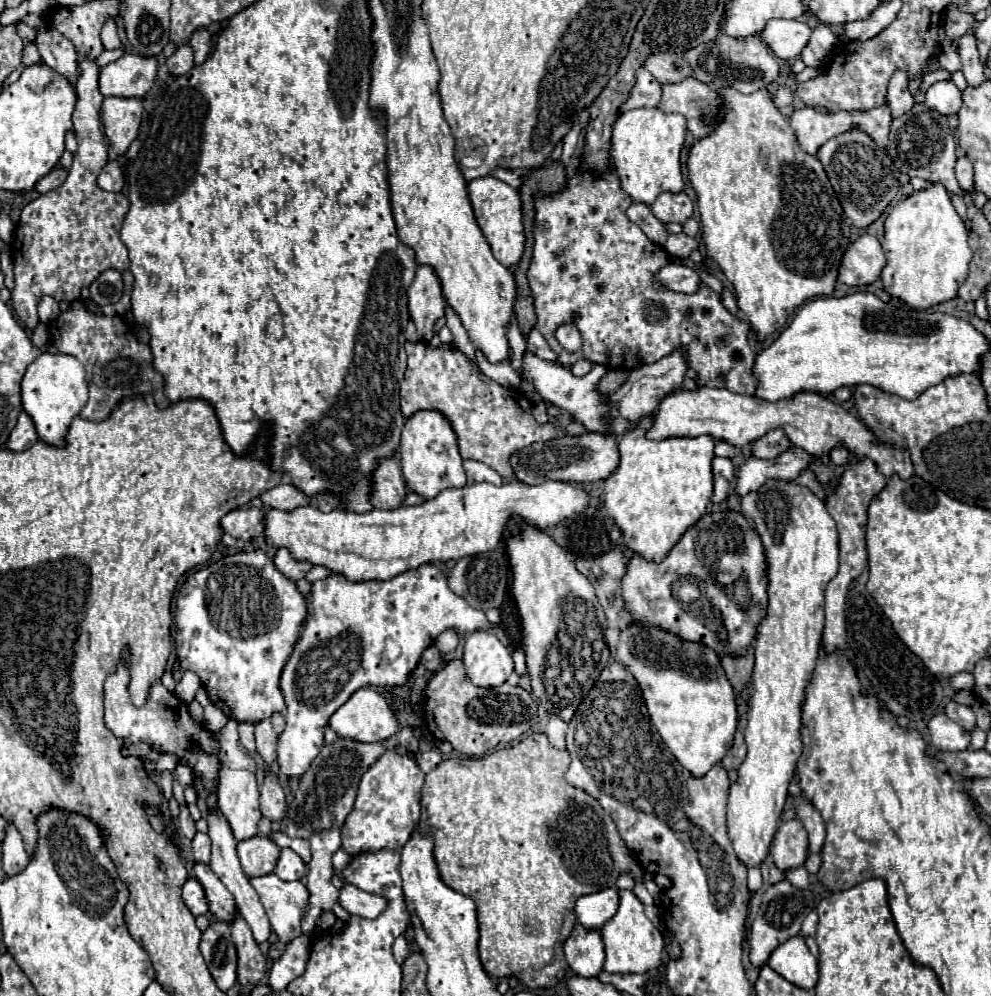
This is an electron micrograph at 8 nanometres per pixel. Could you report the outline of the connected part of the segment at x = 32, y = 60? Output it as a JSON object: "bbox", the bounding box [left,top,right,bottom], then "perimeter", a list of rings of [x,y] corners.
{"bbox":[23,43,41,65],"perimeter":[[[33,43],[25,45],[23,63],[25,63],[25,65],[41,65],[41,55],[39,55],[39,51],[37,51],[37,47],[35,47]]]}

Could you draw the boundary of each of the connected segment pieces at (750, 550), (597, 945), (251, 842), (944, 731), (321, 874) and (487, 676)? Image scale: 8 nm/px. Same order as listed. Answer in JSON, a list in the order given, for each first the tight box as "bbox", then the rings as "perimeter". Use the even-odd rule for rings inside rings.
[{"bbox":[621,511,767,657],"perimeter":[[[735,511],[707,513],[701,517],[699,523],[687,529],[661,563],[651,563],[633,555],[621,583],[625,609],[631,613],[635,623],[655,623],[683,639],[705,643],[717,653],[731,653],[733,657],[745,653],[757,635],[761,619],[767,615],[767,565],[763,543],[753,529],[753,523]]]},{"bbox":[563,923,603,977],"perimeter":[[[575,923],[563,943],[569,967],[581,977],[597,977],[603,969],[603,939],[599,929],[585,929]]]},{"bbox":[237,835,279,877],"perimeter":[[[263,835],[245,839],[243,843],[237,843],[237,855],[243,867],[243,873],[247,877],[261,877],[269,875],[279,859],[279,847]]]},{"bbox":[927,713,971,751],"perimeter":[[[945,713],[935,715],[927,727],[931,735],[931,745],[937,751],[963,751],[969,747],[971,733],[963,731],[963,727],[951,721]]]},{"bbox":[303,831,341,935],"perimeter":[[[321,831],[315,833],[311,839],[311,861],[309,861],[309,873],[307,873],[307,889],[309,889],[309,903],[307,903],[307,915],[303,917],[303,933],[309,935],[319,917],[333,909],[339,897],[339,889],[331,883],[333,865],[331,855],[341,847],[339,831]]]},{"bbox":[463,631,513,687],"perimeter":[[[491,631],[465,637],[463,663],[469,681],[477,687],[499,687],[513,673],[513,657]]]}]

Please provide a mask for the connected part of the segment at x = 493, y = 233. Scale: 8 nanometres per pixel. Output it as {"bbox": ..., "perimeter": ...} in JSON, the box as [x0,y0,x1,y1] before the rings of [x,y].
{"bbox":[467,175,525,267],"perimeter":[[[491,175],[477,177],[477,179],[469,181],[467,191],[469,191],[473,211],[475,211],[475,219],[481,227],[483,235],[487,237],[487,243],[491,245],[495,259],[505,267],[513,267],[515,263],[519,263],[521,253],[523,253],[523,243],[525,243],[521,199],[519,199],[517,191],[513,187],[509,187],[507,183],[491,177]]]}

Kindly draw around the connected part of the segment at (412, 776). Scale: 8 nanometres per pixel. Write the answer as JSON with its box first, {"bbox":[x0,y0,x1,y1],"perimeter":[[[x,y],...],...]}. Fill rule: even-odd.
{"bbox":[345,751,425,855],"perimeter":[[[385,751],[377,761],[361,775],[357,799],[353,811],[349,813],[345,829],[345,851],[349,855],[359,855],[363,851],[393,849],[401,851],[409,841],[421,815],[421,787],[425,773],[419,769],[411,755],[401,755],[397,751]]]}

